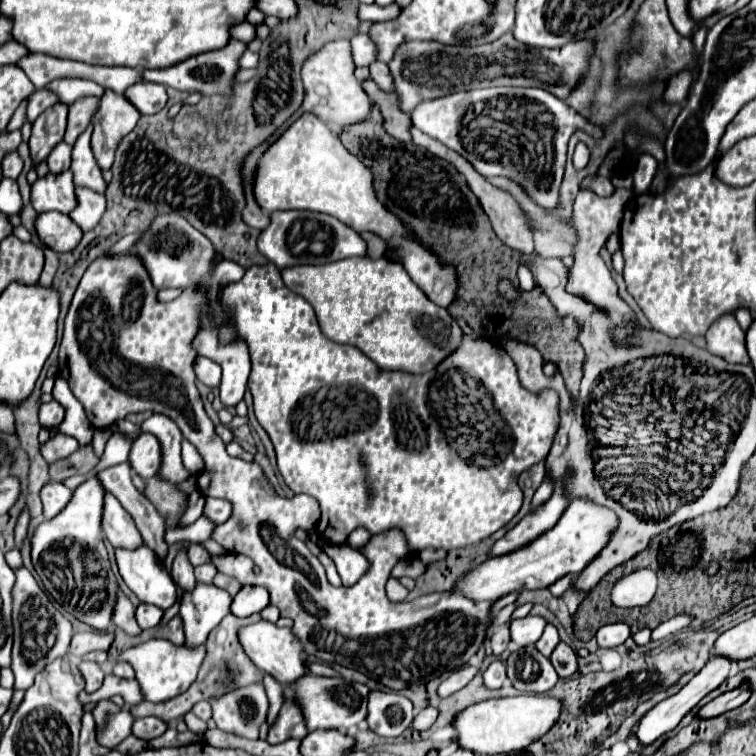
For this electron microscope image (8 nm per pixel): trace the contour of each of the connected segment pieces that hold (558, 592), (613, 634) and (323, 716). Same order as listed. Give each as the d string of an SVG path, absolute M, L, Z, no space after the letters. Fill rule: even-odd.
M568 574L568 576L564 576L564 578L560 578L560 580L556 580L552 586L548 586L548 590L552 592L552 596L556 596L556 598L560 598L568 588L572 586L572 576Z
M606 624L598 630L596 640L600 648L616 648L624 644L624 640L630 636L630 626L628 624Z
M304 674L298 680L294 680L292 684L288 684L284 700L300 706L308 732L318 730L318 728L336 730L340 726L344 726L348 730L348 728L356 726L362 718L366 718L368 688L360 682L352 682L352 680L344 680L344 678L324 678L324 676Z

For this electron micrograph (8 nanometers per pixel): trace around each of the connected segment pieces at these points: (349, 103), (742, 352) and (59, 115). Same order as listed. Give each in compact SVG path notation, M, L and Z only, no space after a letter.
M348 40L330 42L318 54L308 58L308 62L304 62L304 70L302 70L306 96L300 106L300 114L310 112L310 114L318 116L324 124L328 124L332 128L334 134L340 134L350 124L364 122L370 116L372 102L370 102L368 94L364 92L362 84L356 80L354 70L356 70L356 64L352 60L352 46Z
M722 314L706 332L708 350L732 364L750 364L744 336L746 334L736 322L734 314Z
M56 102L54 106L50 106L44 114L40 114L34 120L32 136L28 142L34 164L46 160L46 156L52 152L52 148L64 138L66 118L68 118L68 104Z

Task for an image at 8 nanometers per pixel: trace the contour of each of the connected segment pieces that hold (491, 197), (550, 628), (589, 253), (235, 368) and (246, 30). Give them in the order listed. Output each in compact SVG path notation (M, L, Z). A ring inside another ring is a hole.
M412 128L412 142L414 142L416 146L422 146L422 148L430 150L432 154L436 154L436 156L440 156L440 158L452 162L452 164L460 170L460 174L464 174L464 178L466 178L470 190L478 196L478 200L480 200L484 212L488 214L488 218L490 218L490 222L492 222L492 228L494 228L496 236L498 236L506 246L510 246L510 248L522 252L522 260L524 260L522 264L526 264L526 260L530 258L530 254L532 254L532 250L534 250L534 242L532 242L534 230L532 230L532 226L530 226L528 216L522 212L520 204L512 198L512 194L506 192L506 190L502 190L502 188L492 186L492 184L490 184L490 182L488 182L488 180L486 180L486 178L484 178L484 176L482 176L466 158L464 158L464 156L456 154L454 150L450 150L450 148L444 146L442 142L438 142L438 140L434 140L434 138L430 138L430 136L426 136L426 134L420 132L418 128Z
M548 624L548 626L544 628L544 634L540 636L540 640L536 642L536 648L538 648L544 656L550 656L558 642L560 642L560 638L558 638L556 626L554 626L554 624Z
M580 190L578 196L576 196L576 204L574 204L574 214L572 214L572 222L578 230L578 244L576 244L576 262L574 266L570 268L570 280L568 280L568 286L566 290L572 292L572 294L578 294L590 302L594 302L596 306L604 308L612 322L614 322L614 340L618 344L624 344L626 336L630 332L634 332L634 328L638 326L636 324L636 316L634 312L628 308L628 304L618 296L618 288L610 276L610 270L606 268L606 264L602 262L602 258L598 256L600 248L604 246L604 242L608 240L610 234L618 234L620 232L620 222L622 222L622 212L624 212L624 206L628 202L628 198L632 196L630 190L616 190L610 198L602 198L598 194L594 194L592 190Z
M196 338L196 348L200 356L208 356L222 366L222 402L228 408L236 406L246 392L246 380L250 374L250 356L248 356L248 348L244 346L244 342L222 346L218 344L218 338Z
M242 22L242 24L238 24L238 26L234 26L232 30L230 30L230 34L232 34L232 38L236 38L236 40L242 40L242 42L252 42L254 38L256 38L256 28L250 24L250 22Z

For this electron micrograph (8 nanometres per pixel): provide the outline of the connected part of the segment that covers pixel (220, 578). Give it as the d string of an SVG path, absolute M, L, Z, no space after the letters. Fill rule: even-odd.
M222 572L216 574L214 584L220 586L220 588L224 588L224 590L228 590L232 596L236 596L236 594L240 592L240 588L242 588L242 584L240 584L236 578L232 578L232 576L228 576L228 574L222 574Z

